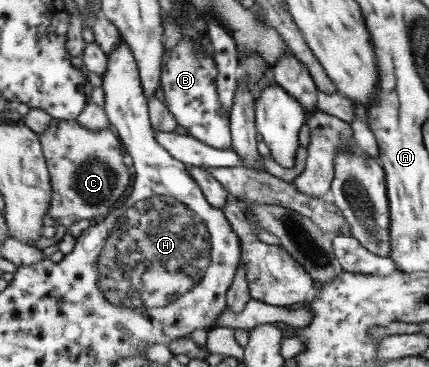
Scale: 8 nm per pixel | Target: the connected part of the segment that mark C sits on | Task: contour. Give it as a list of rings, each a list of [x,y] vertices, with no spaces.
[[[54,118],[51,126],[39,136],[54,187],[48,215],[56,221],[56,226],[67,228],[77,220],[111,214],[111,208],[123,198],[133,177],[123,162],[126,147],[118,133],[111,126],[103,130],[91,130],[77,119]]]

